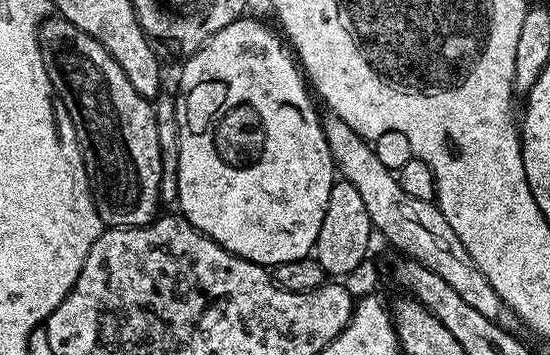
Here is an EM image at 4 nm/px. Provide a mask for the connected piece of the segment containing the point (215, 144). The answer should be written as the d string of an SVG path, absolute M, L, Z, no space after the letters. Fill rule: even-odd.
M243 17L232 21L230 25L225 25L224 29L212 35L198 51L186 59L187 63L182 67L182 80L178 83L178 91L176 90L176 106L180 121L177 206L181 214L199 233L216 241L226 251L231 251L232 254L253 263L260 263L267 269L273 269L284 261L307 258L313 252L314 242L320 233L320 225L324 222L324 213L328 209L328 193L332 193L336 182L334 158L322 132L322 119L314 108L315 100L312 98L308 80L296 62L291 48L284 42L283 36L275 31L265 27L260 20L250 17Z

